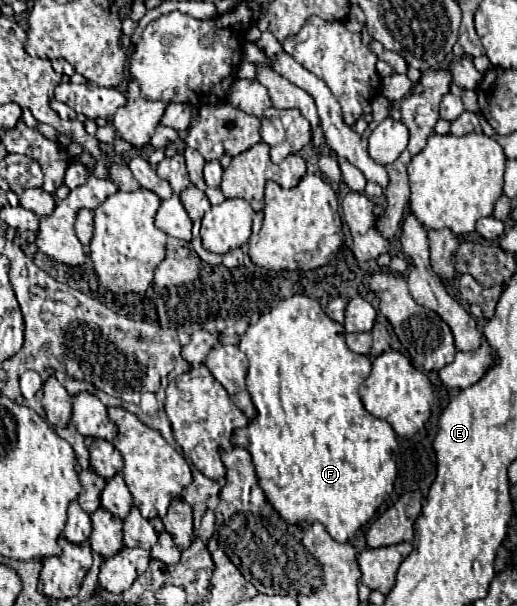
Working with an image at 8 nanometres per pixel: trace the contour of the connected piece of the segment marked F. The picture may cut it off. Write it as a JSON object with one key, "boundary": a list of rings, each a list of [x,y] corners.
{"boundary":[[[305,294],[288,297],[260,315],[242,335],[240,351],[250,361],[246,385],[258,409],[258,415],[246,427],[246,449],[256,467],[258,487],[286,523],[300,525],[302,529],[322,523],[334,541],[348,543],[392,493],[398,471],[394,461],[398,441],[392,425],[372,417],[358,395],[360,385],[370,375],[370,359],[354,355],[346,347],[344,327],[328,319],[320,303]]]}

